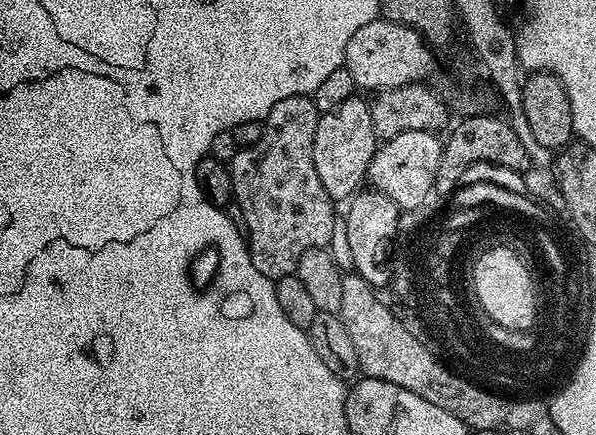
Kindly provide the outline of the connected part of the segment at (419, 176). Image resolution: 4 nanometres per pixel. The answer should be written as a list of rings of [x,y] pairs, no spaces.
[[[433,131],[397,133],[397,137],[382,140],[375,148],[375,156],[367,170],[366,182],[395,203],[419,208],[435,191],[437,165],[441,165],[444,140]]]

